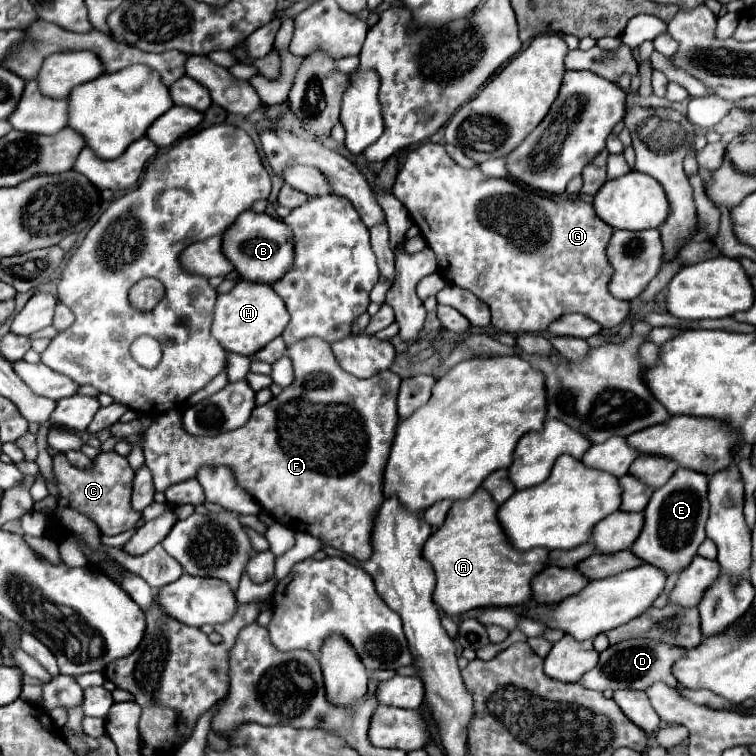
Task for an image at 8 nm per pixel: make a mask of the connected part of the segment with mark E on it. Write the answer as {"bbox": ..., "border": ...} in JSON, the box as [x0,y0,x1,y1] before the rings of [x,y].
{"bbox":[631,470,709,572],"border":[[[677,470],[671,480],[657,488],[645,508],[645,524],[639,538],[633,542],[631,552],[647,564],[653,564],[665,572],[677,572],[689,566],[695,558],[699,544],[705,536],[705,522],[709,514],[707,502],[707,484],[709,478],[705,474],[693,470]]]}

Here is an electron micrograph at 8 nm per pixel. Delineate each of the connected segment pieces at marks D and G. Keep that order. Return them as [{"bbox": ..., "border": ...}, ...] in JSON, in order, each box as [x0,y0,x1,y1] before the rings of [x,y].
[{"bbox":[581,638,683,690],"border":[[[635,638],[635,640],[625,640],[619,642],[615,646],[609,646],[605,652],[601,652],[599,656],[599,664],[589,670],[581,682],[583,686],[591,688],[591,690],[617,690],[617,688],[633,688],[633,690],[647,690],[647,686],[651,686],[653,682],[661,680],[669,686],[677,686],[677,678],[671,674],[671,666],[683,658],[683,648],[679,646],[667,646],[665,642],[655,642],[655,640],[647,640],[647,638]]]},{"bbox":[391,142,629,332],"border":[[[425,142],[407,152],[405,162],[391,188],[409,210],[423,238],[437,254],[437,272],[459,288],[473,292],[489,304],[491,324],[499,332],[543,332],[563,314],[587,314],[603,328],[615,328],[629,316],[629,302],[611,296],[611,264],[607,260],[607,242],[613,228],[595,216],[591,204],[561,196],[537,196],[509,178],[489,178],[479,166],[463,168],[455,164],[441,144]]]}]

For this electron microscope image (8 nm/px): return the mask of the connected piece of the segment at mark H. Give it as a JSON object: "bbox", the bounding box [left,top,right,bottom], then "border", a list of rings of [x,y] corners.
{"bbox":[211,280,289,356],"border":[[[239,280],[231,292],[217,296],[211,334],[219,340],[219,344],[227,352],[253,356],[273,338],[281,336],[287,324],[289,324],[289,312],[285,308],[285,302],[275,294],[275,290],[269,284]]]}

